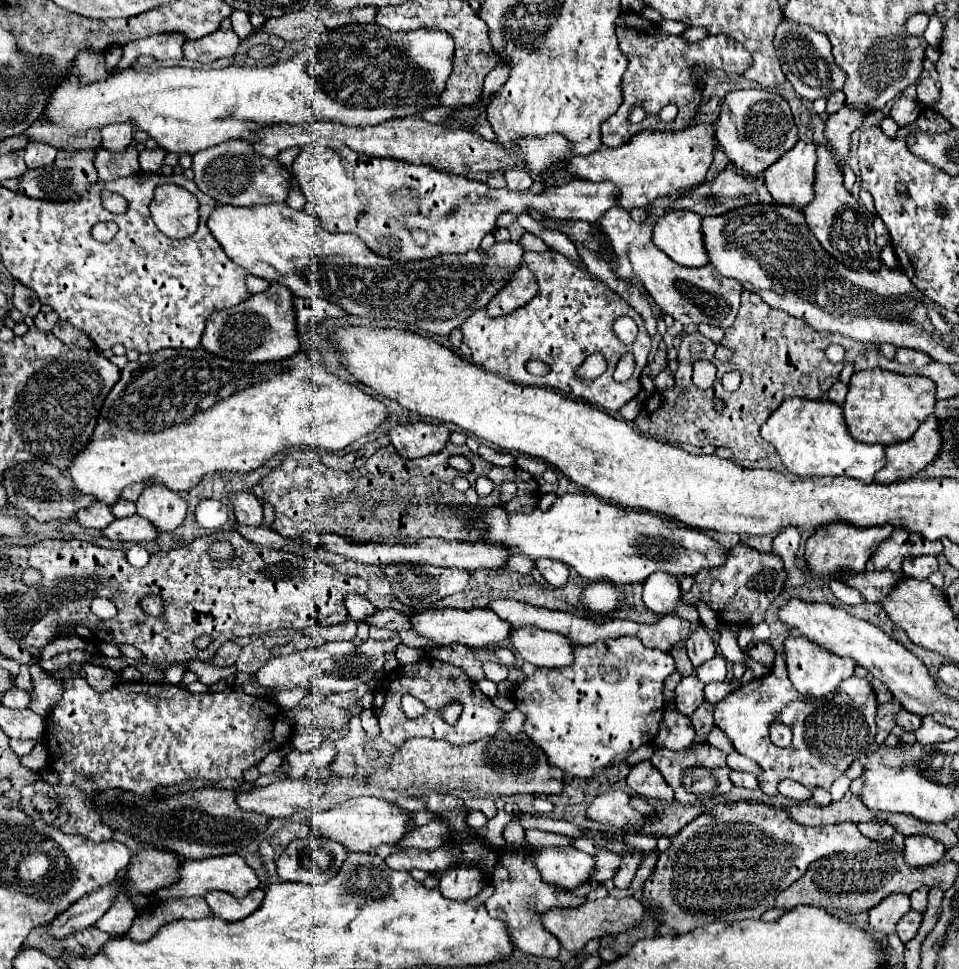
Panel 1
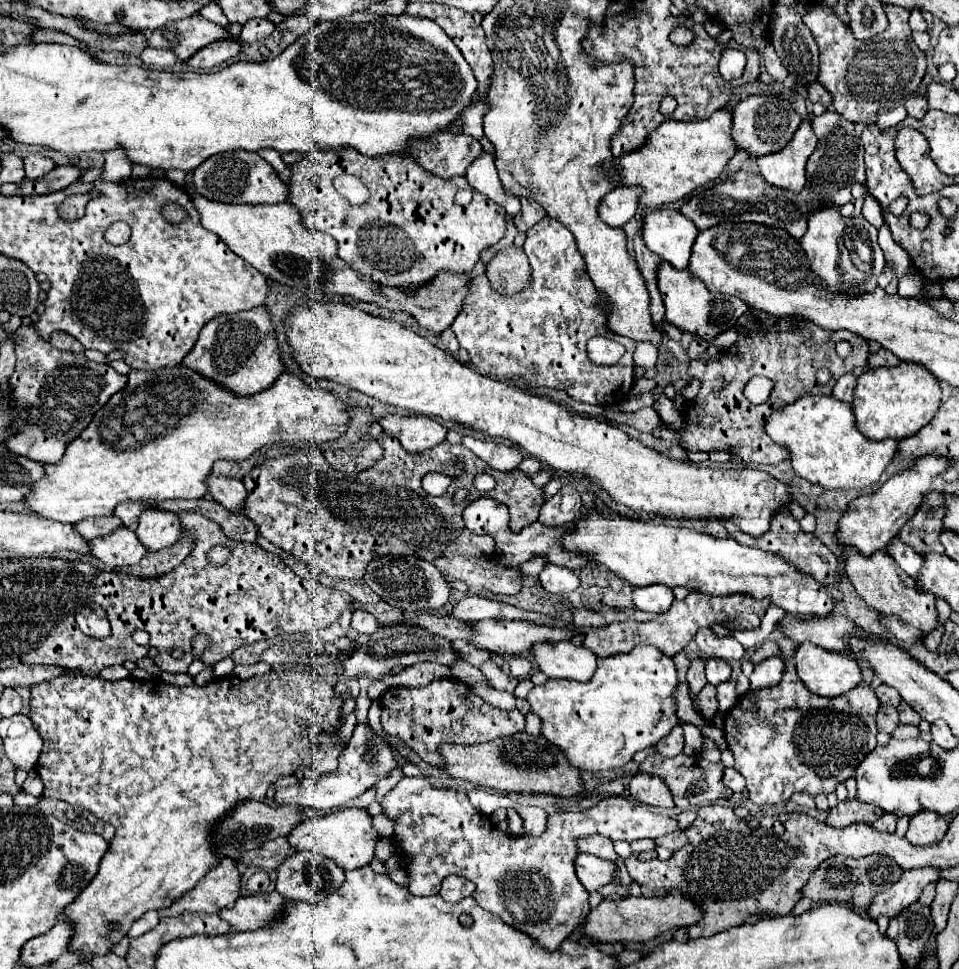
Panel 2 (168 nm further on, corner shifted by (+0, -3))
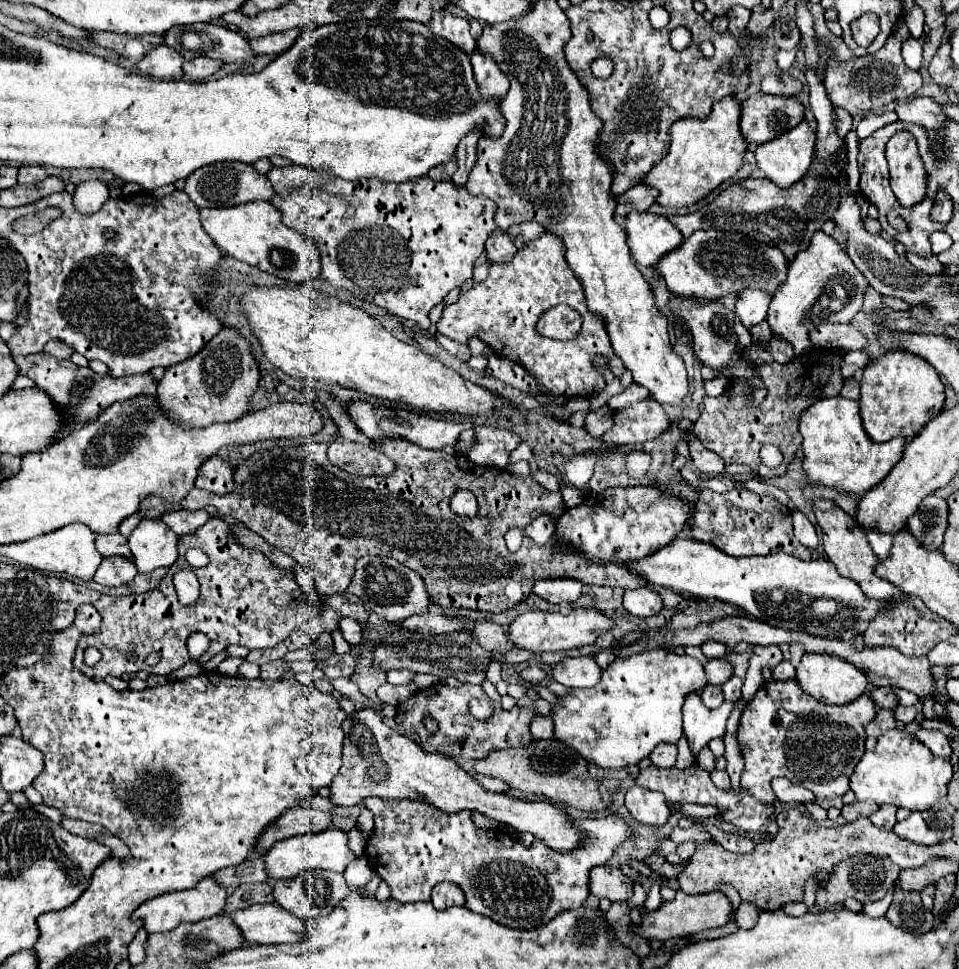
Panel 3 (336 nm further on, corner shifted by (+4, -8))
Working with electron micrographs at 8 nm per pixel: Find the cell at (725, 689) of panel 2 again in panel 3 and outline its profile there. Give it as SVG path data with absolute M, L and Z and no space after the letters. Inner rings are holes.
M731 676L731 678L723 684L725 700L727 700L727 702L737 702L737 700L741 698L741 686L743 686L743 680L737 678L737 676Z

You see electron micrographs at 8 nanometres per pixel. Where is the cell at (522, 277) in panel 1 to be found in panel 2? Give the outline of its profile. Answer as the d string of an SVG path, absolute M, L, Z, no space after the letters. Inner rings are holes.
M499 249L487 265L487 279L501 295L513 297L515 293L521 293L523 287L531 283L531 265L523 249Z

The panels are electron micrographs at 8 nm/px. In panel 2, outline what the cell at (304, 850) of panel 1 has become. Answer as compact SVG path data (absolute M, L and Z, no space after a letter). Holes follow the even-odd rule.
M297 851L277 867L277 891L289 901L319 903L321 899L337 891L343 881L345 881L343 867L335 865L335 861L327 857L319 857L317 853L309 853L309 851Z

